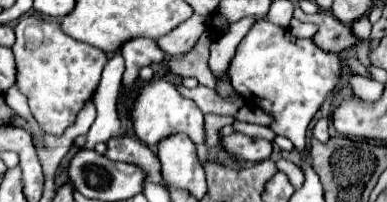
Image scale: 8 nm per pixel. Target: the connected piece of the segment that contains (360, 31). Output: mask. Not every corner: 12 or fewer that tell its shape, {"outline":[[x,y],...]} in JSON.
{"outline":[[368,17],[354,21],[354,35],[364,41],[370,37]]}

